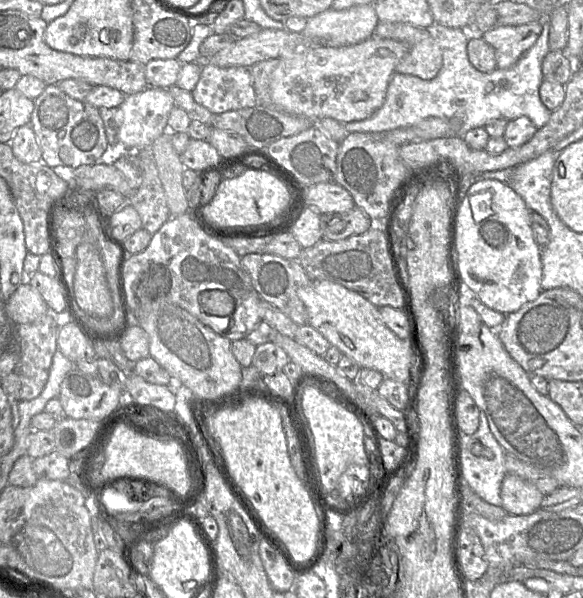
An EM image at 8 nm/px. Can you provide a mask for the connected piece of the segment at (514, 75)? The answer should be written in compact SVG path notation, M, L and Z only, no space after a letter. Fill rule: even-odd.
M548 17L542 19L542 32L534 45L518 60L518 62L508 69L496 68L492 72L481 72L477 70L469 61L467 55L467 44L471 37L467 29L451 28L439 24L433 24L429 27L432 37L441 48L443 56L443 65L439 73L430 80L424 80L413 75L407 75L395 72L388 84L386 97L383 105L370 117L345 123L345 129L350 132L384 132L401 127L407 127L419 123L429 117L438 118L458 118L462 120L462 128L458 131L458 137L463 138L465 134L474 128L484 127L493 119L513 120L518 117L528 117L537 127L543 127L551 116L542 103L539 96L539 88L544 80L542 73L542 61L549 49L549 20Z

